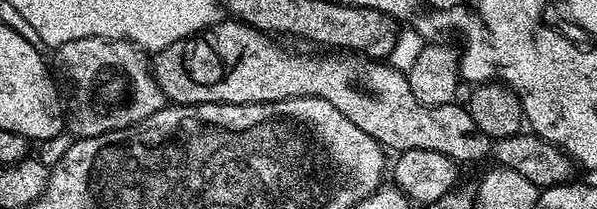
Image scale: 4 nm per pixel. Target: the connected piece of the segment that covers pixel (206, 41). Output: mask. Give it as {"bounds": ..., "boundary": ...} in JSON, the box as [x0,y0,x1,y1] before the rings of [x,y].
{"bounds":[150,18,577,190],"boundary":[[[223,18],[219,23],[204,28],[194,39],[178,40],[173,42],[173,46],[165,46],[160,52],[154,53],[150,61],[151,72],[172,105],[268,104],[278,100],[289,100],[293,96],[319,96],[325,102],[337,106],[337,110],[341,110],[341,114],[345,114],[345,118],[349,118],[353,126],[365,130],[369,138],[382,144],[384,149],[395,148],[396,153],[405,150],[437,150],[437,154],[445,154],[457,162],[464,162],[463,160],[483,160],[491,152],[496,165],[517,170],[517,174],[529,178],[529,182],[533,182],[533,186],[540,190],[552,188],[555,184],[568,183],[574,177],[571,175],[577,172],[570,156],[530,130],[521,131],[509,138],[492,140],[473,123],[462,103],[419,104],[410,89],[408,77],[402,71],[391,67],[390,63],[370,58],[356,58],[351,54],[302,56],[299,52],[290,52],[289,49],[282,48],[275,40],[278,39],[235,18]]]}

